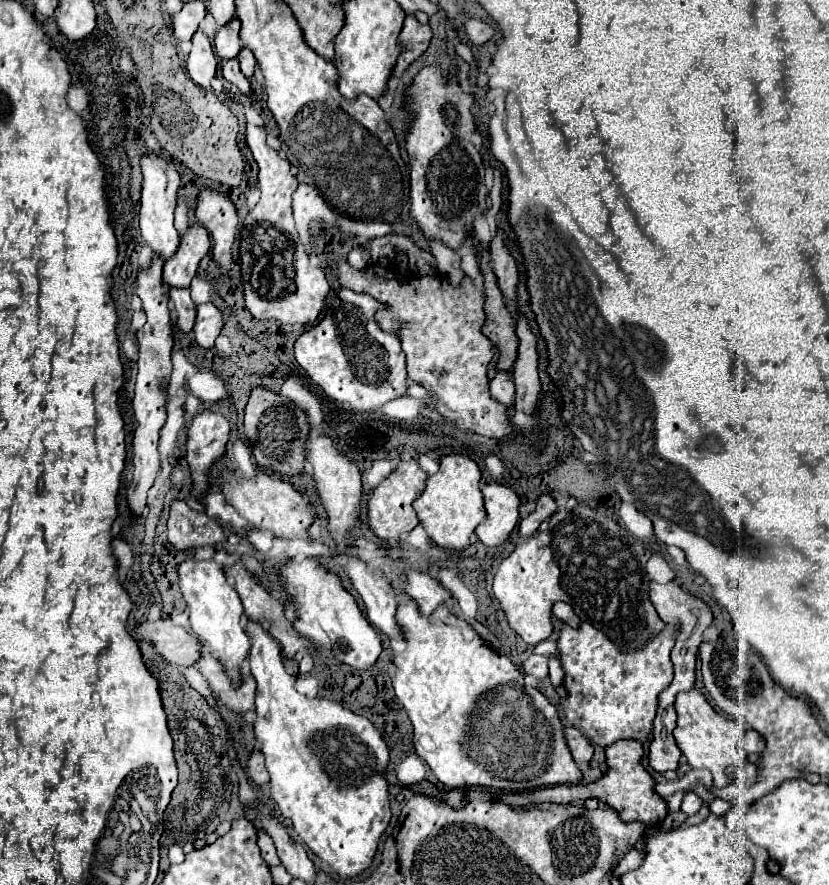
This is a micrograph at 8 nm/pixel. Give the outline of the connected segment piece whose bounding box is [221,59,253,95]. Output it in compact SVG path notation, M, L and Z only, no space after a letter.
M227 59L227 61L223 63L223 67L221 67L221 73L223 73L223 77L225 77L229 83L237 85L237 87L241 89L241 93L245 93L245 95L251 95L251 93L253 93L253 91L251 91L251 85L249 85L249 79L243 77L243 73L241 73L241 69L239 69L239 65L237 65L235 59Z

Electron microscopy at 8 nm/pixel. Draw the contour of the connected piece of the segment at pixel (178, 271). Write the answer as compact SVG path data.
M193 223L189 225L187 233L181 235L181 243L173 257L165 261L163 269L163 279L169 287L189 287L191 279L195 277L199 261L205 257L209 251L209 233L199 225Z

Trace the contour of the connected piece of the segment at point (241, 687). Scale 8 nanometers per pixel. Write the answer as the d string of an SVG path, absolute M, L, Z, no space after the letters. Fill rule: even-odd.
M203 651L201 661L197 661L201 673L205 675L205 679L209 681L211 691L221 699L221 703L225 707L229 707L235 713L245 713L255 709L255 679L251 675L241 677L241 683L233 683L223 665L211 657L211 653Z

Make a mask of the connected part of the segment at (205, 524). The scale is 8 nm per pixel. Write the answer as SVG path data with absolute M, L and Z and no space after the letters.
M177 499L169 511L167 539L175 549L197 549L205 545L215 549L225 541L225 533L217 519L207 513L193 511L185 501Z

